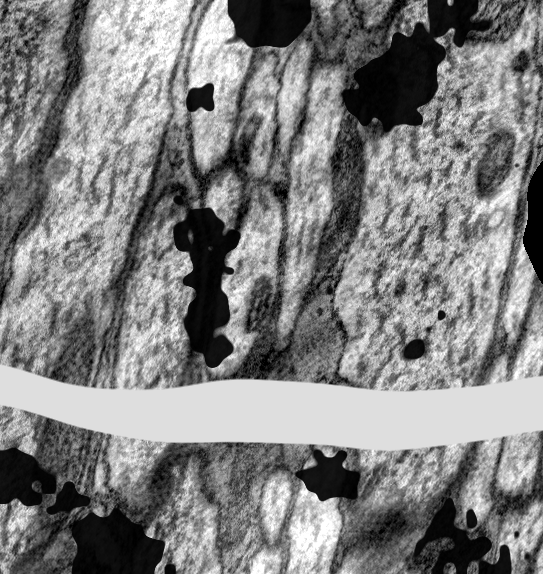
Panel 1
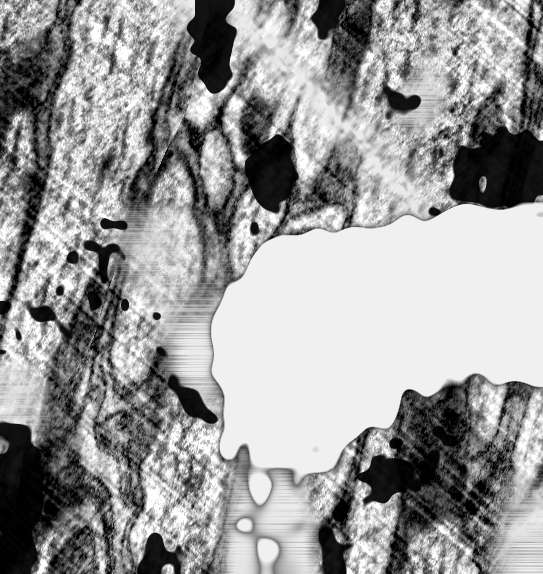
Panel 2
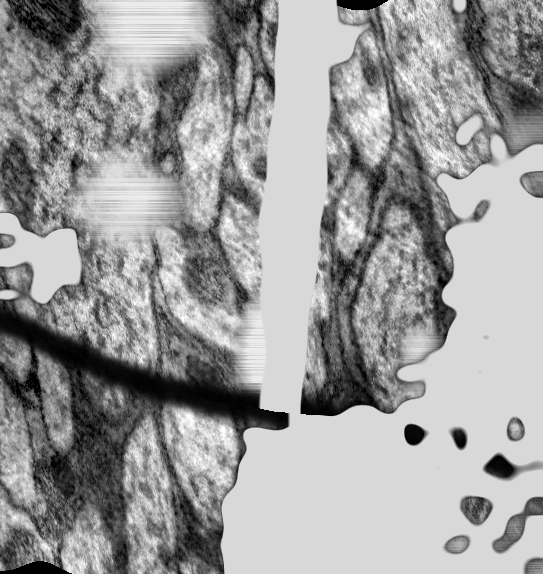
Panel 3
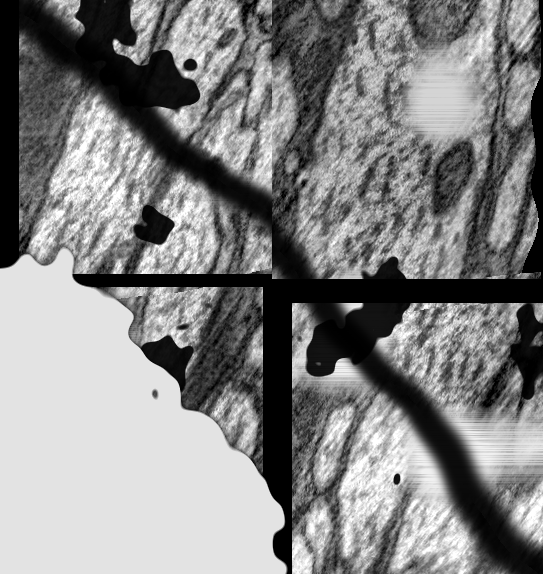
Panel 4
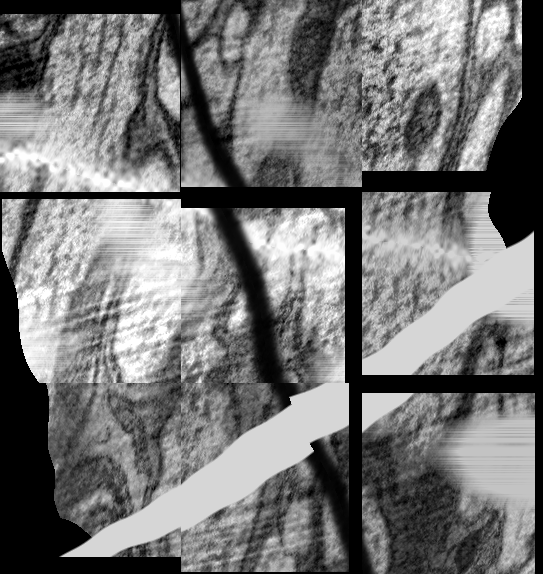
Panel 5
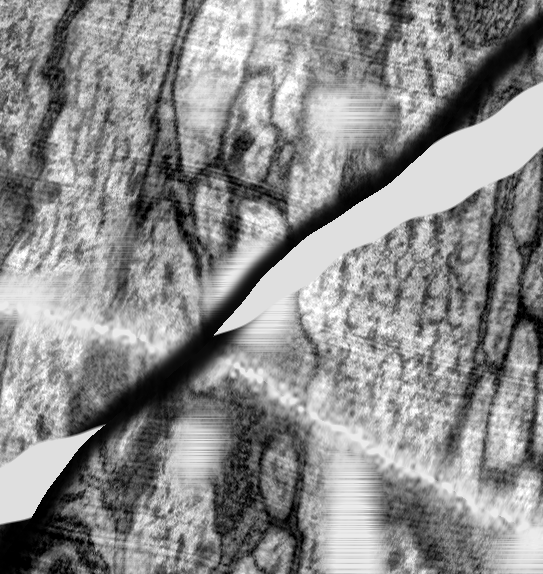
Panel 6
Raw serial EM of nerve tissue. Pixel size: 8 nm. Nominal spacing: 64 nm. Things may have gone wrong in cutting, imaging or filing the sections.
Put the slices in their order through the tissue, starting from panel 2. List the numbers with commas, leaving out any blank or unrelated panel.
2, 5, 3, 4, 6, 1

